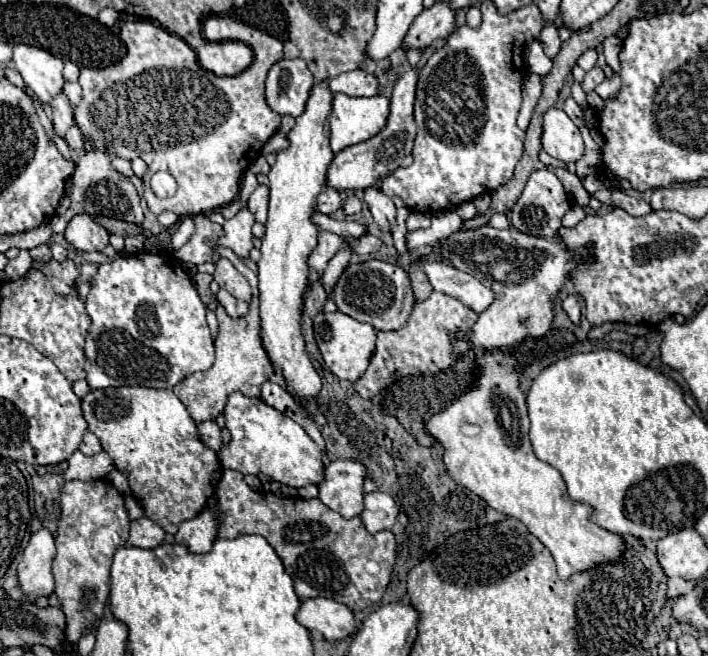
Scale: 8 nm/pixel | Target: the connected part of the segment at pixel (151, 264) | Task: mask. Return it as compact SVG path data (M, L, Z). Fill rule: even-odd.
M137 253L121 257L113 263L99 265L99 273L93 279L93 287L85 299L87 313L91 317L91 329L85 345L85 373L91 389L107 389L121 385L143 385L169 389L189 377L191 373L205 371L213 365L213 337L205 321L205 305L177 259Z

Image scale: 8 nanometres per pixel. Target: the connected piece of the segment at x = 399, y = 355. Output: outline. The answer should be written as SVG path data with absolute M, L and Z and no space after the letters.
M433 291L429 299L417 301L409 321L399 331L379 333L377 335L377 349L369 363L369 369L353 383L353 389L363 397L371 399L379 391L391 387L395 381L407 377L407 375L423 375L423 373L439 373L457 363L457 355L451 347L449 333L453 329L469 329L478 319L478 315L467 309L457 299Z

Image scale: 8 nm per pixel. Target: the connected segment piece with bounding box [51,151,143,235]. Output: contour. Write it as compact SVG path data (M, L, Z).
M87 151L83 157L79 157L77 169L73 173L73 189L71 189L69 197L71 197L71 207L63 215L59 215L59 217L55 215L51 219L53 235L61 235L65 231L67 223L71 221L71 217L77 213L105 215L105 217L129 221L135 225L143 223L143 209L141 209L141 201L139 201L139 195L137 195L133 183L127 177L123 177L121 173L117 173L111 167L109 157L105 157L99 151Z

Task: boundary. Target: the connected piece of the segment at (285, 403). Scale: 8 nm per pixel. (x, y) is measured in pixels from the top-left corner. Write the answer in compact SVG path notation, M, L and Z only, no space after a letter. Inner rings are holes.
M265 381L265 383L261 385L261 399L263 399L267 405L275 407L277 411L281 411L283 415L291 417L295 423L303 425L303 429L309 433L309 437L321 447L321 451L325 451L325 441L323 441L321 433L319 433L317 425L311 421L311 417L307 415L307 411L287 393L285 387L281 387L281 385L277 385L277 383L271 383L271 381Z

